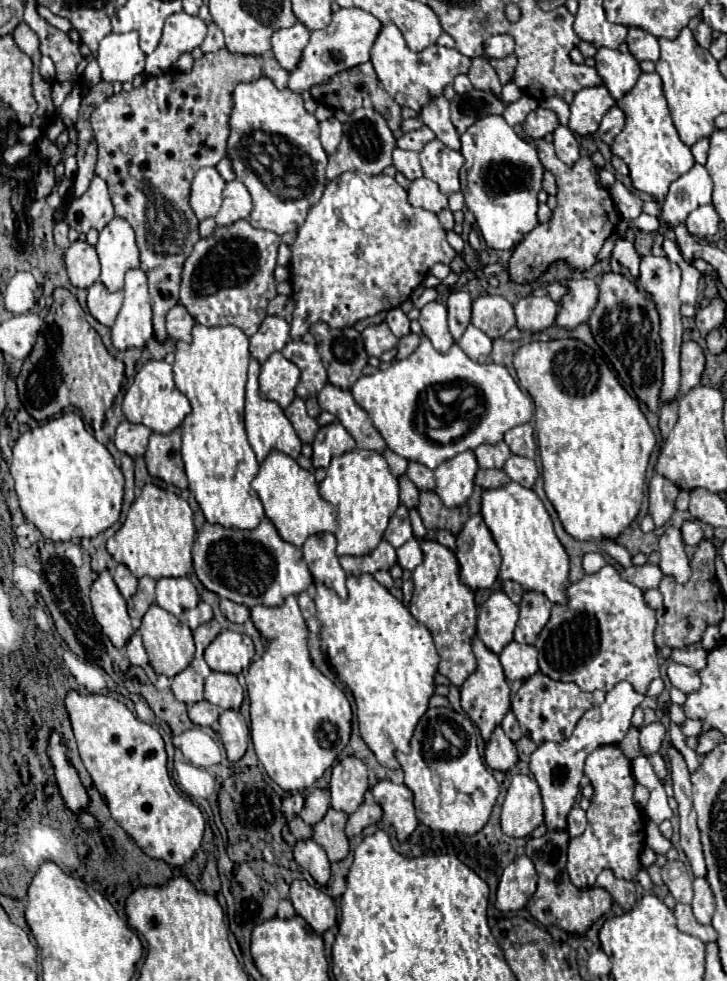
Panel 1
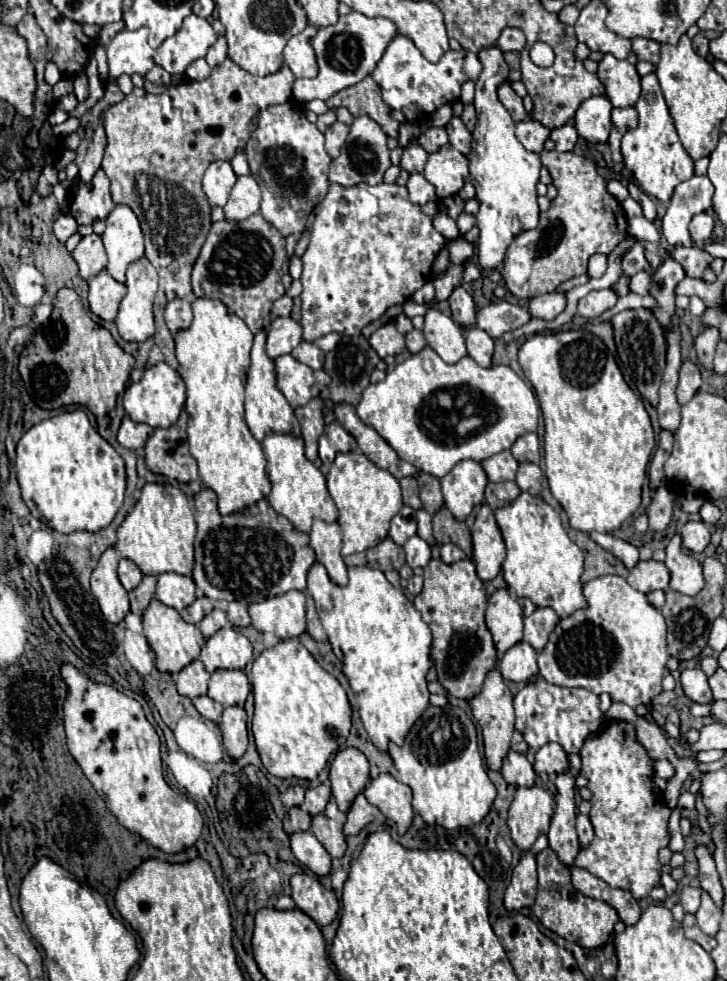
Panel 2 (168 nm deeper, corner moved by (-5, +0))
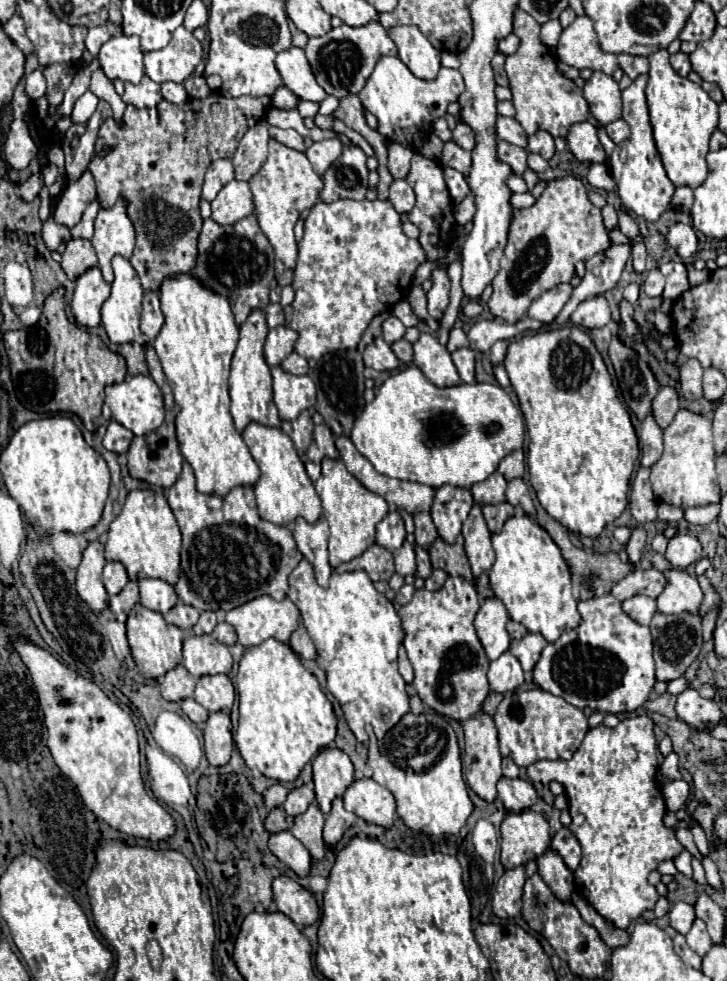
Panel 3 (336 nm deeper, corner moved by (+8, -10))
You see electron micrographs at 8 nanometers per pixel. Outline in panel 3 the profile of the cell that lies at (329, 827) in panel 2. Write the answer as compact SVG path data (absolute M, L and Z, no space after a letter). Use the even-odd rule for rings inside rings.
M316 802L308 806L308 812L296 816L294 826L290 828L290 832L306 846L306 850L312 854L314 860L324 858L322 828L324 828L324 814L320 812Z

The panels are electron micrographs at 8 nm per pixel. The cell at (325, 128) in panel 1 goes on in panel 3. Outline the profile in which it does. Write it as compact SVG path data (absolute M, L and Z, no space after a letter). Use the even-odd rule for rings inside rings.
M330 138L330 140L322 140L322 142L314 142L308 150L306 156L310 160L310 164L314 166L316 174L324 174L338 158L342 152L342 142L338 138Z

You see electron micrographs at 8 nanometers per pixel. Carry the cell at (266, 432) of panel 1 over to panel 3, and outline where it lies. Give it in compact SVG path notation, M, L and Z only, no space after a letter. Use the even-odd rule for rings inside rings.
M264 310L250 312L246 322L240 326L240 340L232 358L230 368L230 400L232 400L232 418L236 428L242 432L250 422L258 422L264 426L280 426L278 408L272 400L272 374L270 366L264 360L264 340L268 334L268 324Z

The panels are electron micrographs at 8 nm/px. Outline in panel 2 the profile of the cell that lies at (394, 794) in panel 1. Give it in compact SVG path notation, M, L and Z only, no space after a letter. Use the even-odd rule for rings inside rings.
M379 774L375 780L371 780L365 786L363 794L373 806L377 806L389 820L393 820L397 824L401 836L411 828L411 824L413 824L413 808L411 808L413 792L409 786L401 784L391 774Z

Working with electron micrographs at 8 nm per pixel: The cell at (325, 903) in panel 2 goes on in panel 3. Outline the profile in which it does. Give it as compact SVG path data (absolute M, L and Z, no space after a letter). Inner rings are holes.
M278 876L272 882L276 911L286 914L298 928L314 924L318 920L318 904L304 886L288 876Z

